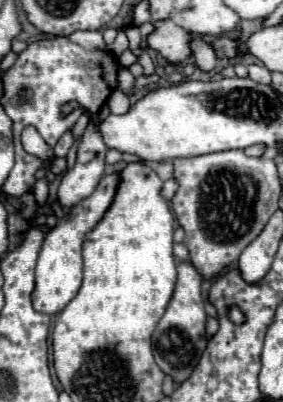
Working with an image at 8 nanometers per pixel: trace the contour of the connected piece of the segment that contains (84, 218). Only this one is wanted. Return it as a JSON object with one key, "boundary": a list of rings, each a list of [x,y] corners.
{"boundary":[[[116,173],[104,175],[96,191],[90,197],[82,199],[78,205],[74,205],[58,221],[58,225],[48,231],[40,257],[38,257],[38,265],[36,265],[36,287],[32,293],[32,305],[36,311],[46,313],[46,315],[56,315],[76,297],[82,285],[82,241],[86,233],[102,219],[102,215],[110,207],[112,197],[116,193],[116,183],[118,183]]]}

